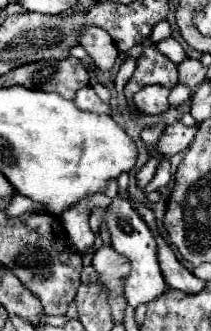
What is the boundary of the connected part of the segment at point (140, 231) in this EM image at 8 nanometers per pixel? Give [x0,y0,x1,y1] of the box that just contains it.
[104,196,168,308]

